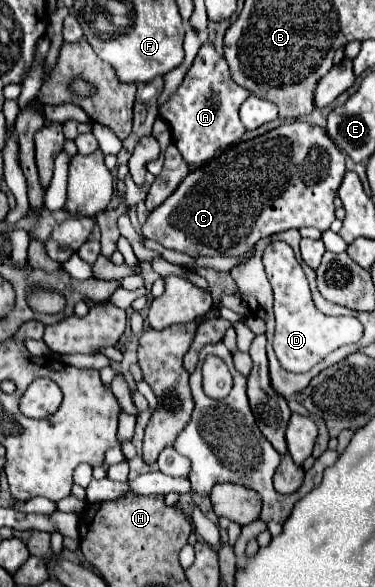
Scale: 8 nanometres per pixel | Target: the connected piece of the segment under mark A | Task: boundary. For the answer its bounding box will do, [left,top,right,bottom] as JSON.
[160,42,250,168]

